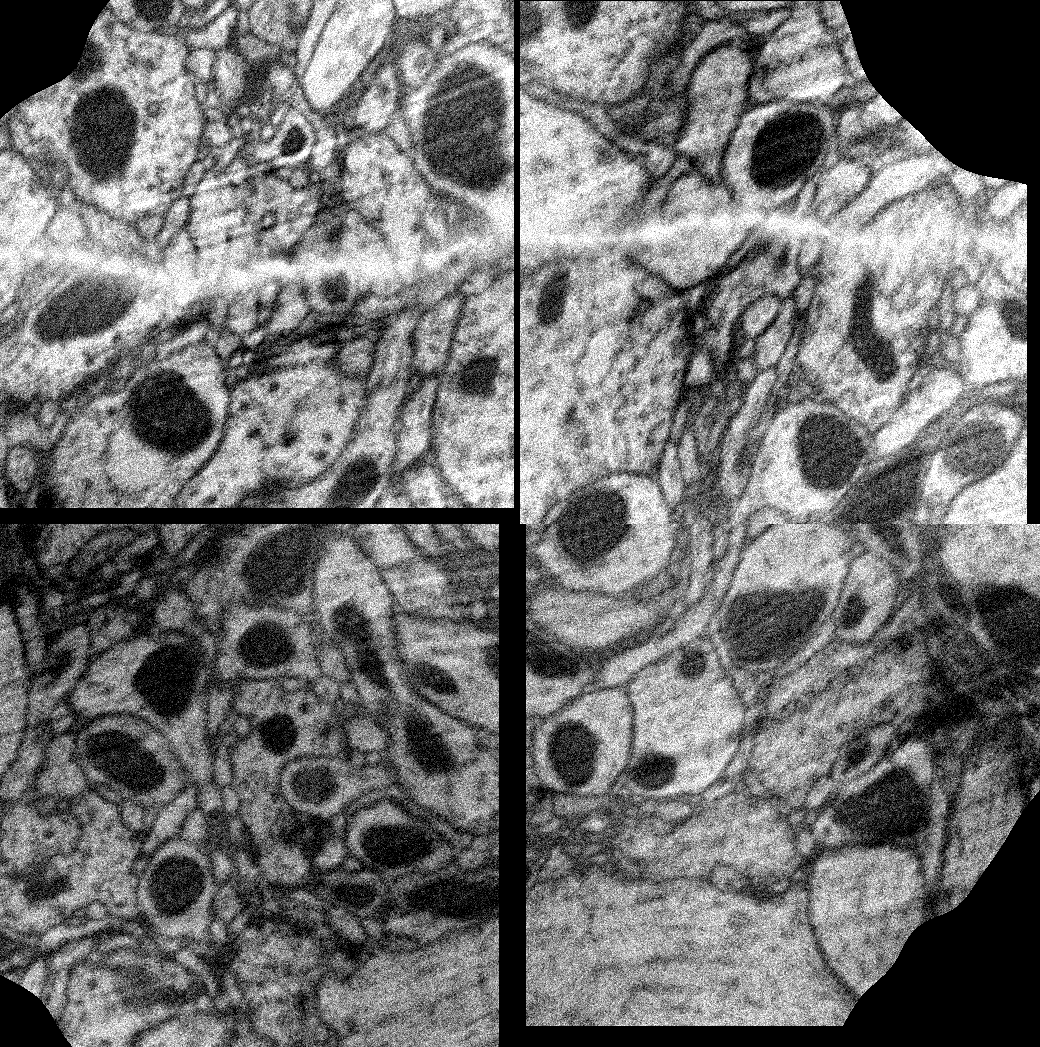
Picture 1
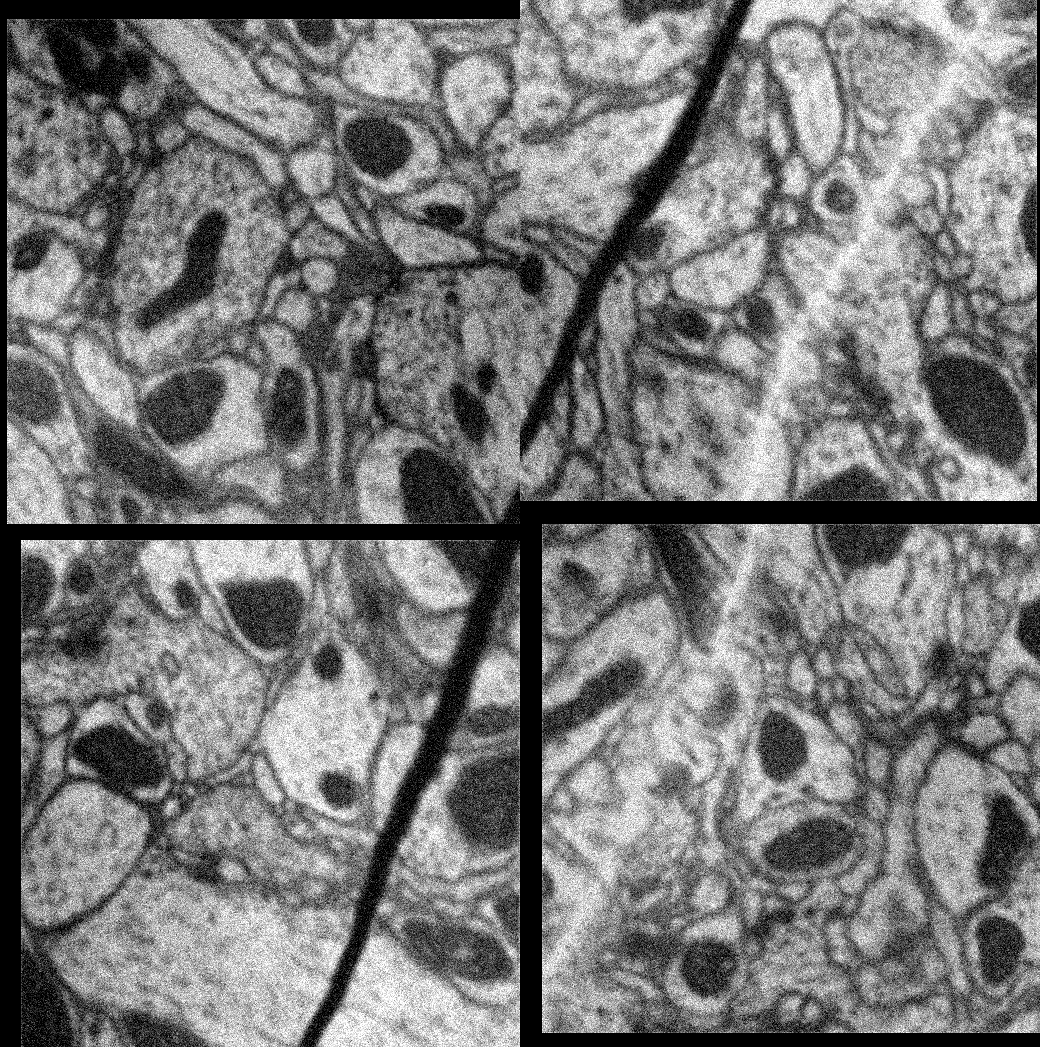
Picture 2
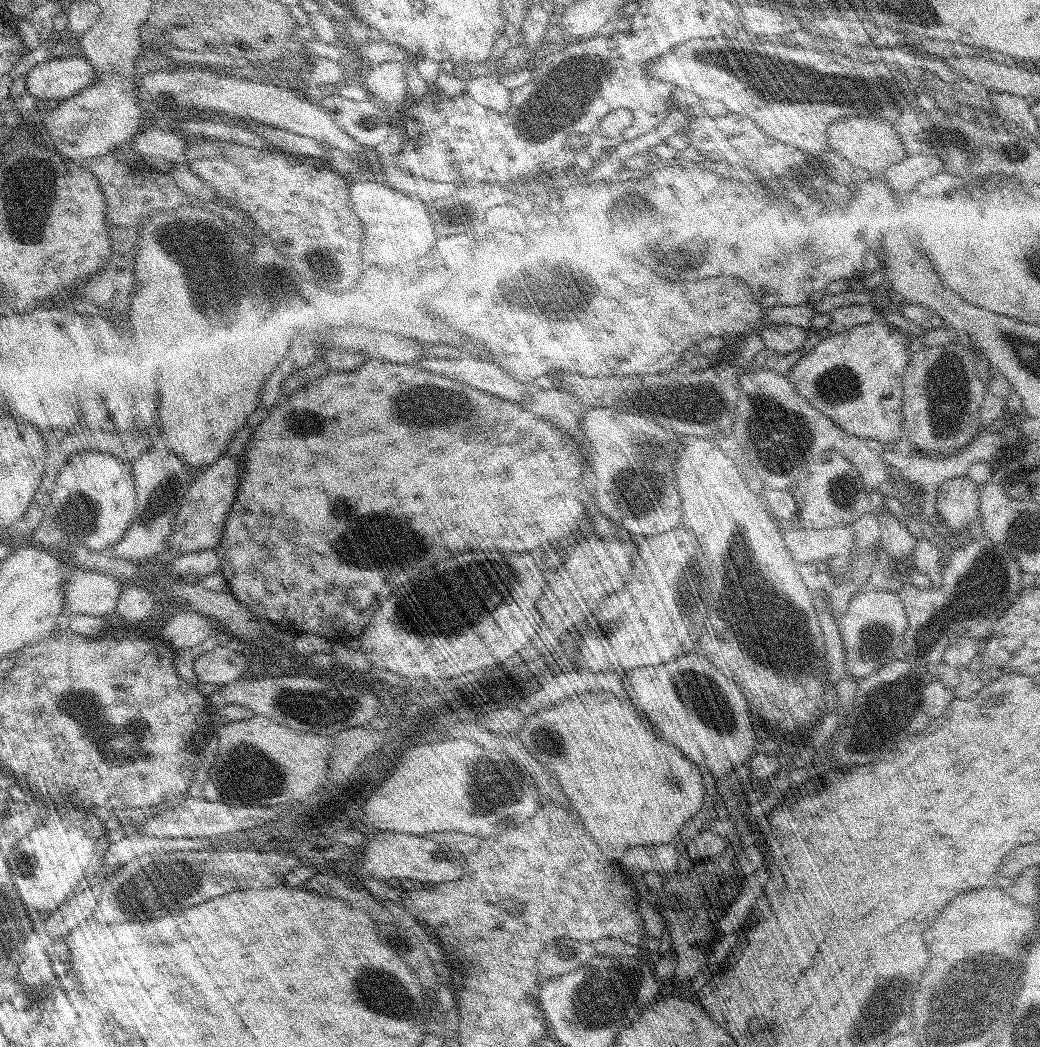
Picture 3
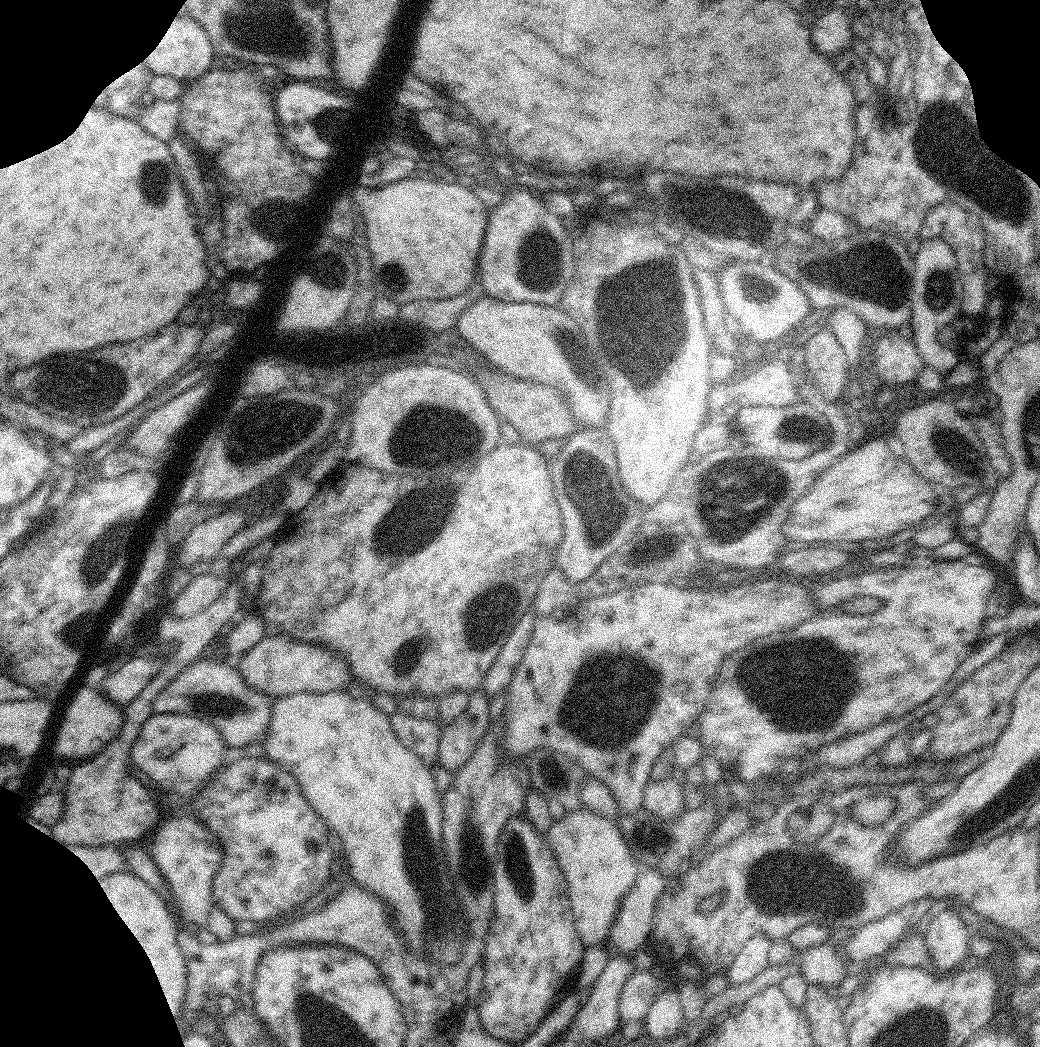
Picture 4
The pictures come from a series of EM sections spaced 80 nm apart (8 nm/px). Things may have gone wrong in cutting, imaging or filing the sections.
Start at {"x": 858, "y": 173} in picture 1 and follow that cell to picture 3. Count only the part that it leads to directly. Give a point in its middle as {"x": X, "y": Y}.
{"x": 86, "y": 593}

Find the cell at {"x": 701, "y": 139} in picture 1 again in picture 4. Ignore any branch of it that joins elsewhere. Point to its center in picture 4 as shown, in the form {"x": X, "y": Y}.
{"x": 185, "y": 852}

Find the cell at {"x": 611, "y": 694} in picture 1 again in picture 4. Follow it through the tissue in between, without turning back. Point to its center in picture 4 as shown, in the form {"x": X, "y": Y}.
{"x": 530, "y": 253}

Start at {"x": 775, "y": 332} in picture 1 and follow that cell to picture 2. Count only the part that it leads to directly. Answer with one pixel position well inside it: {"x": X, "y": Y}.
{"x": 295, "y": 309}

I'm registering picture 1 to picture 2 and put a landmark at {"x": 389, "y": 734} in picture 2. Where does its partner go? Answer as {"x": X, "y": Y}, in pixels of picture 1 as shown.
{"x": 621, "y": 715}

